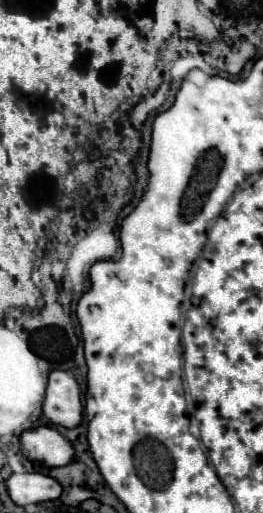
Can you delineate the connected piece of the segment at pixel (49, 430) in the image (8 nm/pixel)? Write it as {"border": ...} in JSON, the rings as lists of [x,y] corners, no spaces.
{"border":[[[34,427],[20,433],[22,453],[40,465],[62,467],[74,457],[72,443],[62,437],[54,427]]]}

